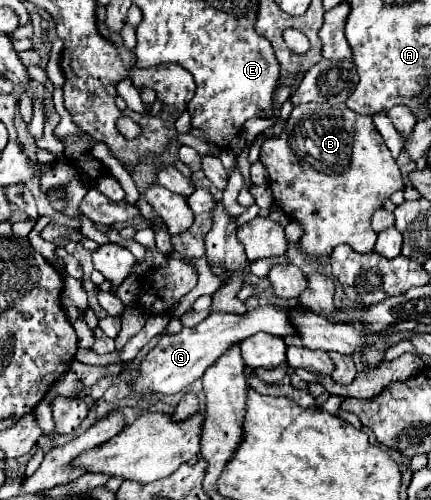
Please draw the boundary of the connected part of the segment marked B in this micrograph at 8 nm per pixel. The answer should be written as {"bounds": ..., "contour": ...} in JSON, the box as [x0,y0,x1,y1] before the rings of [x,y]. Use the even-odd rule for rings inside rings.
{"bounds":[260,103,404,255],"contour":[[[330,103],[296,105],[286,121],[286,129],[280,139],[268,139],[262,143],[260,161],[270,173],[270,189],[276,205],[294,221],[304,227],[300,249],[308,255],[330,255],[336,245],[350,245],[358,253],[374,249],[376,233],[370,227],[370,217],[382,203],[404,187],[400,167],[396,165],[382,135],[376,131],[372,117],[356,115],[352,109]]]}

